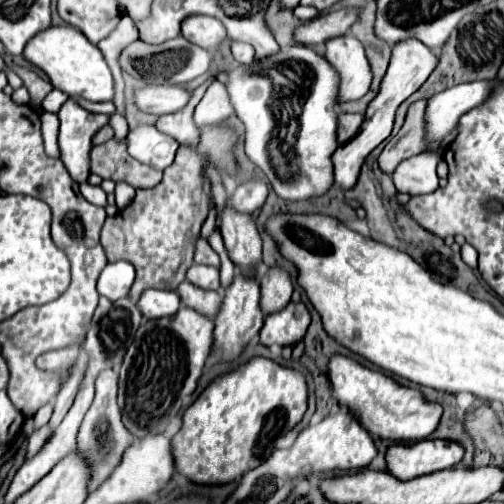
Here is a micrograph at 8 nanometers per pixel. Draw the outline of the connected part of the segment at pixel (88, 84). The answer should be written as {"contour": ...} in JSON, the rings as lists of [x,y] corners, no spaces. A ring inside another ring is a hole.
{"contour":[[[50,26],[36,34],[24,50],[24,58],[46,72],[50,84],[72,98],[86,98],[90,102],[106,102],[114,98],[114,78],[112,72],[98,50],[96,44],[88,42],[88,38],[74,30],[72,26]]]}

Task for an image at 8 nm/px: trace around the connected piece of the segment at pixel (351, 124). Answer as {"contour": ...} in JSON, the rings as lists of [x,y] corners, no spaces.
{"contour":[[[344,112],[338,114],[338,130],[336,130],[338,144],[344,144],[350,138],[354,138],[362,122],[364,122],[364,114],[344,114]]]}

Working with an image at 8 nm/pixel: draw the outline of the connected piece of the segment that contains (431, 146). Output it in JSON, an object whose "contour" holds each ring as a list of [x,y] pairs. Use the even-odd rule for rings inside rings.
{"contour":[[[482,80],[482,82],[458,84],[434,94],[434,98],[428,100],[424,114],[426,152],[442,150],[444,138],[452,134],[458,118],[468,110],[472,110],[474,106],[482,104],[488,98],[490,90],[492,86],[486,80]]]}

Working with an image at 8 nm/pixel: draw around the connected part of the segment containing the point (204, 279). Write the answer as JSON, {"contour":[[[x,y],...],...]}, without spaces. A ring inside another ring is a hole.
{"contour":[[[192,264],[190,270],[186,272],[186,280],[194,282],[194,286],[202,288],[202,290],[220,290],[220,278],[218,278],[218,270],[212,266],[200,266],[200,264]]]}

